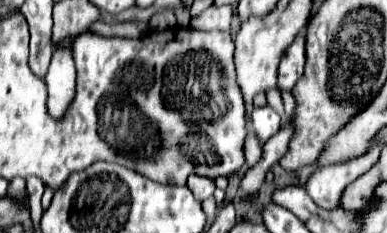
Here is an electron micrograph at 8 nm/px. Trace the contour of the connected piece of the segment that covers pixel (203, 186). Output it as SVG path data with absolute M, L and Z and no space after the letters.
M189 175L189 179L187 179L187 187L191 189L191 193L193 193L193 197L195 197L197 201L205 201L205 199L209 199L209 197L213 195L213 191L215 191L215 183L213 183L213 179L199 177L199 175Z

